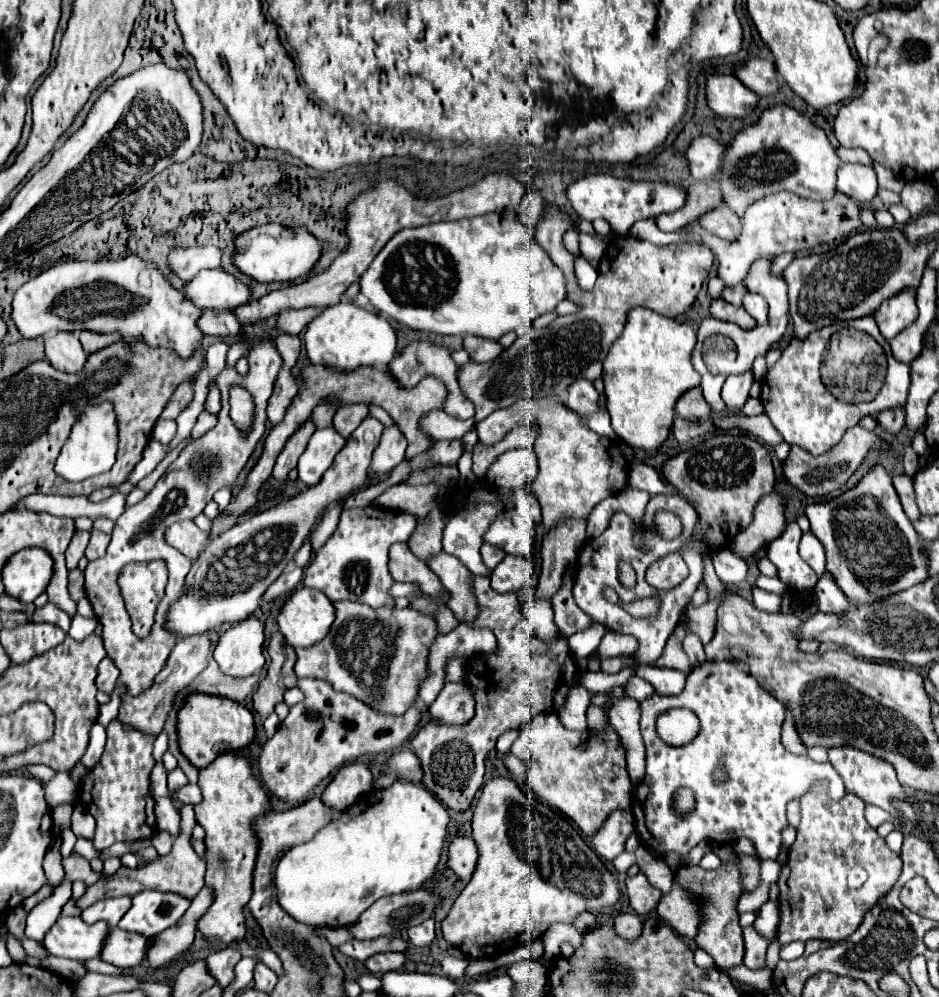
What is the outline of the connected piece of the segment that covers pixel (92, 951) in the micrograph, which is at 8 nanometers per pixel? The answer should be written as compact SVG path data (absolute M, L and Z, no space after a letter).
M58 918L48 930L44 946L50 954L72 960L100 958L100 950L110 934L108 922L86 924L82 918Z

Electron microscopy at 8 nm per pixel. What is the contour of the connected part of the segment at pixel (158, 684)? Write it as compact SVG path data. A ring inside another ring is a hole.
M208 632L204 634L194 634L192 638L182 638L176 642L176 648L172 650L164 670L156 676L154 680L154 686L152 690L146 690L144 694L140 696L128 696L128 694L122 694L122 702L120 702L120 720L124 724L130 724L134 726L136 730L144 730L148 734L160 734L164 722L166 722L166 716L172 712L174 708L174 700L176 700L176 694L182 692L190 682L194 682L194 678L208 666L208 660L212 658L212 650L214 650L214 644L208 636Z

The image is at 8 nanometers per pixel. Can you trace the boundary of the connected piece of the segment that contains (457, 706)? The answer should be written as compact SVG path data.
M448 682L442 694L430 704L428 714L438 722L464 726L474 714L474 698L470 696L472 696L472 690L468 690L464 682L460 684Z

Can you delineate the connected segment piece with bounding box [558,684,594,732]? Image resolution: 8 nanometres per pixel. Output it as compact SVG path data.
M582 684L574 686L568 694L568 700L564 708L558 712L560 722L572 731L582 732L586 730L586 708L592 700L592 692L588 692Z

